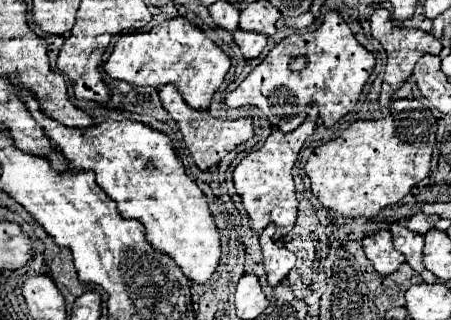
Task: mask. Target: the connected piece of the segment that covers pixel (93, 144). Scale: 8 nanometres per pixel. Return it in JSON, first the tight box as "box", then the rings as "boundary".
{"box":[22,91,220,283],"boundary":[[[22,91],[22,99],[32,117],[70,161],[70,167],[94,171],[98,187],[116,201],[120,215],[136,219],[146,227],[146,239],[154,249],[170,255],[190,281],[206,283],[210,279],[220,261],[220,233],[204,193],[184,173],[184,165],[174,153],[174,143],[168,135],[138,121],[116,123],[110,119],[96,127],[70,129],[54,119],[50,121],[30,91]]]}

